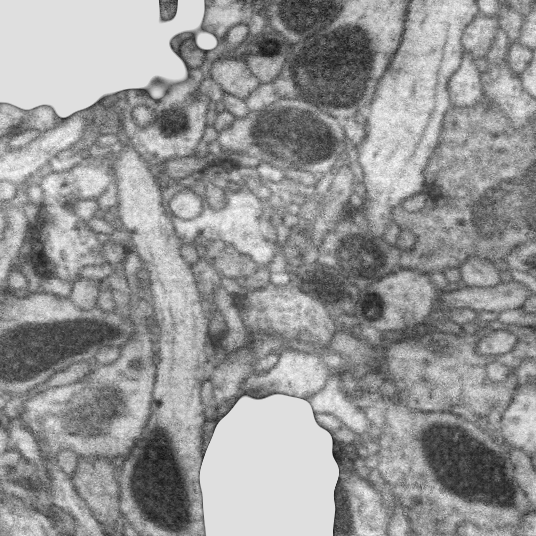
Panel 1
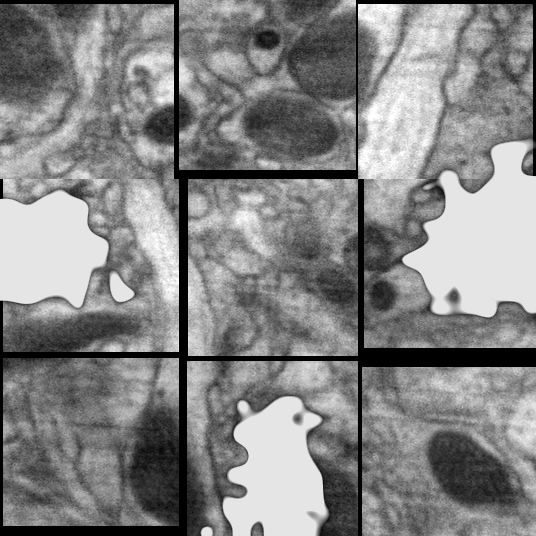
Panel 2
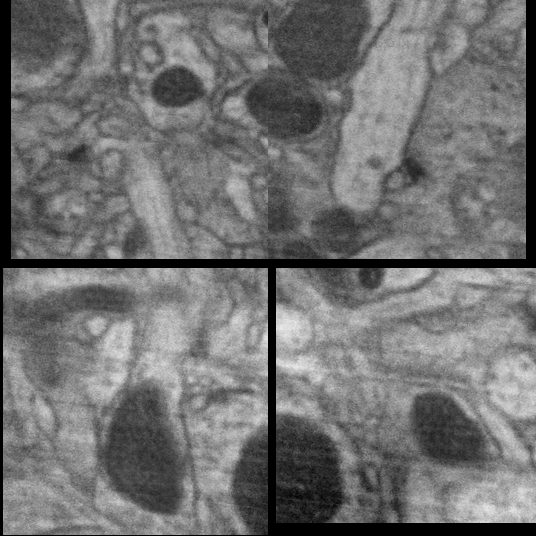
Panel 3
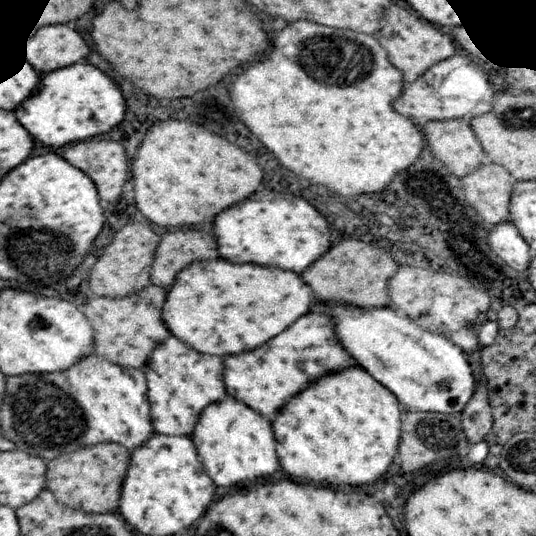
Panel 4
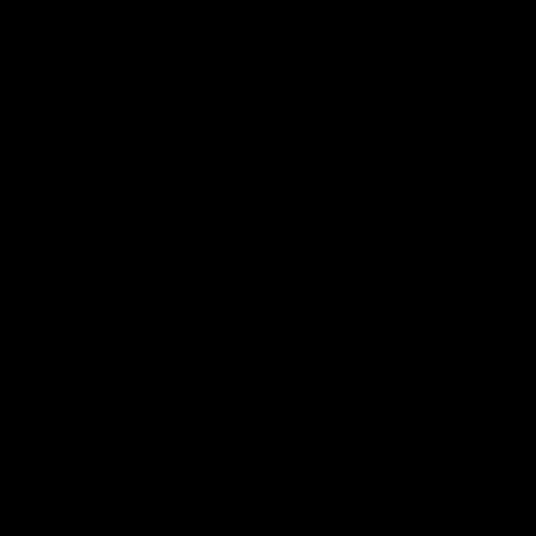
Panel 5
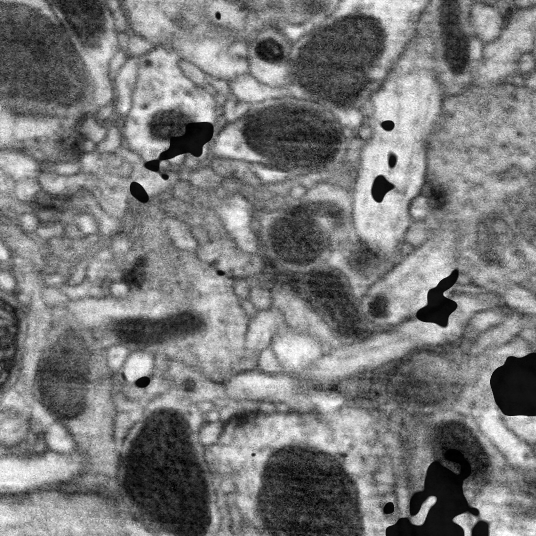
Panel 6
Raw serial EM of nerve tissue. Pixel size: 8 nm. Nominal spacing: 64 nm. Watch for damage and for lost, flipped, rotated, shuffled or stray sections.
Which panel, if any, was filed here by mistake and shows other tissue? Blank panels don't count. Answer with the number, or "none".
4

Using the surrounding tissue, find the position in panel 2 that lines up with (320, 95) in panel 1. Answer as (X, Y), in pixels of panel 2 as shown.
(318, 86)

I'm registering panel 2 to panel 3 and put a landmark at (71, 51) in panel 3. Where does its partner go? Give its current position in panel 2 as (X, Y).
(60, 95)

